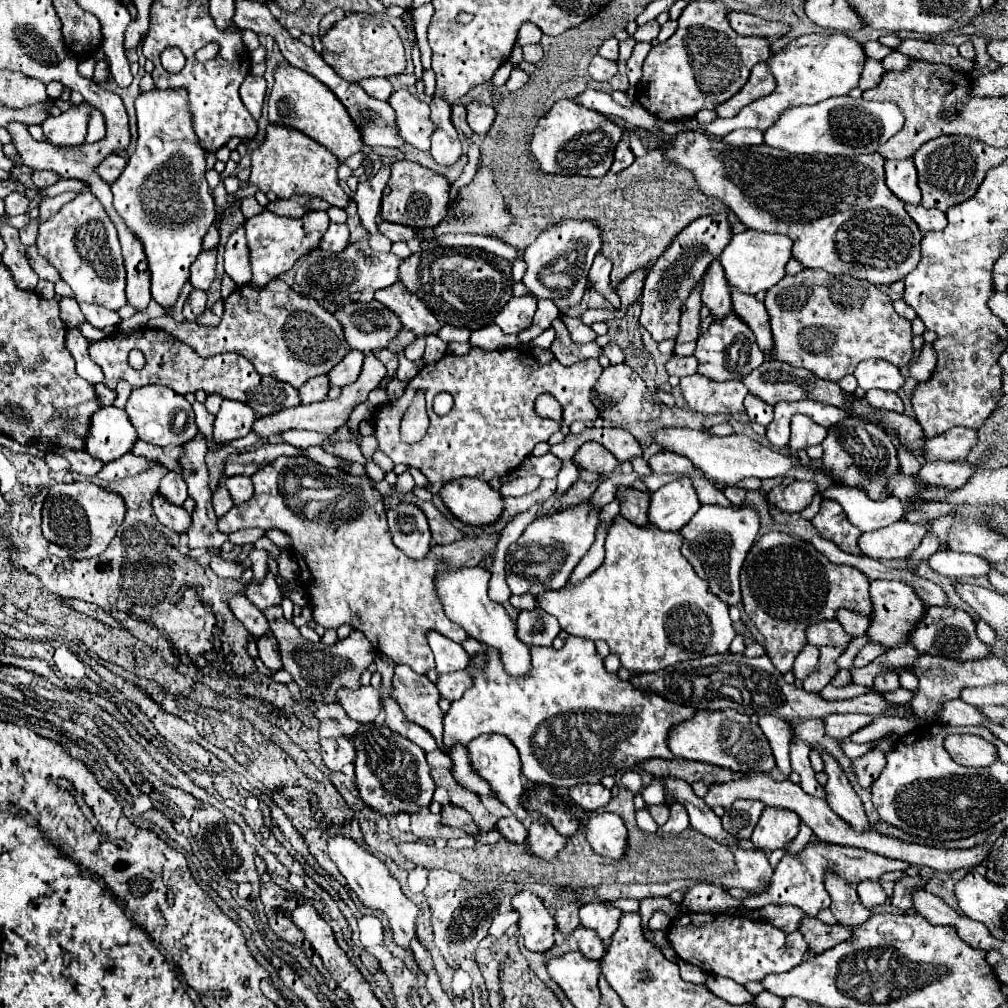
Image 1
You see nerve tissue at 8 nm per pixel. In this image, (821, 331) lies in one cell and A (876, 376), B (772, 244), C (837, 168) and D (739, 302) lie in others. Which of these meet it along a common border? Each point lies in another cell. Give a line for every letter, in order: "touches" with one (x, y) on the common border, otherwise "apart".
A: touches (876, 358)
B: touches (776, 283)
C: touches (843, 273)
D: touches (769, 327)

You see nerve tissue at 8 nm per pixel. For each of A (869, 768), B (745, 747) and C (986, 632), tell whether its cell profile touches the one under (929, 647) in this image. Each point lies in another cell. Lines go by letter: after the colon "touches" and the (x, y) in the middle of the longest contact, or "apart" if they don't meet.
A: apart
B: apart
C: touches (978, 635)

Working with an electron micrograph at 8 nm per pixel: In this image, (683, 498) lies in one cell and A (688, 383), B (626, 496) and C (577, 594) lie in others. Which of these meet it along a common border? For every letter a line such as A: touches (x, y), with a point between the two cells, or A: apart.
A: apart
B: touches (647, 510)
C: touches (663, 530)

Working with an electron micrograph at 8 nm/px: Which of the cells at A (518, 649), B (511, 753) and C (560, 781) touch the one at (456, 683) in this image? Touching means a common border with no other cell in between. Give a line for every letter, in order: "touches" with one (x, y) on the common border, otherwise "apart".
A: apart
B: apart
C: touches (467, 688)

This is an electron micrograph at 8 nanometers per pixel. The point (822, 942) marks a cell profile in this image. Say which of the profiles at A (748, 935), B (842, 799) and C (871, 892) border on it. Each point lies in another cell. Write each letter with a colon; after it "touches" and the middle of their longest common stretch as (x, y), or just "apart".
A: touches (805, 940)
B: apart
C: apart

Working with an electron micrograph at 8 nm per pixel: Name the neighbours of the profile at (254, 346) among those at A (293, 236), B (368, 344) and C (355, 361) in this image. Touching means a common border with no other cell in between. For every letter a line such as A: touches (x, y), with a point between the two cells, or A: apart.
A: touches (263, 286)
B: touches (342, 328)
C: touches (339, 362)

